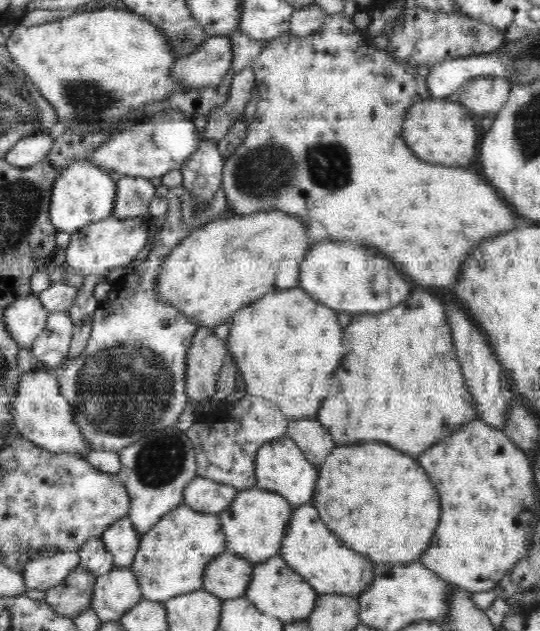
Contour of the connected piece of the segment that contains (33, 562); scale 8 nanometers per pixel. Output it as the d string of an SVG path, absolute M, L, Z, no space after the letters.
M56 551L55 555L32 559L24 566L22 574L27 589L48 591L51 587L63 582L80 563L79 553L75 551Z

